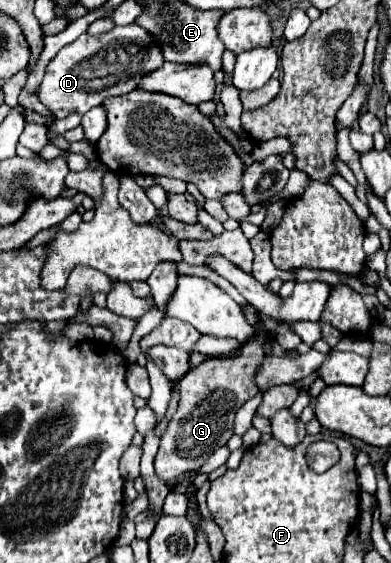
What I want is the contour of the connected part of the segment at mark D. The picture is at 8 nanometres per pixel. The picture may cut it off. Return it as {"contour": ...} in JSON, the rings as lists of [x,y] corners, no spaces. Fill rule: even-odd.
{"contour":[[[135,22],[129,26],[115,26],[111,32],[99,36],[85,32],[75,42],[61,48],[61,52],[49,62],[39,100],[55,114],[55,118],[65,118],[73,112],[85,114],[111,96],[129,94],[147,72],[153,72],[161,64],[163,54],[159,52],[159,46],[151,40],[151,34]]]}

